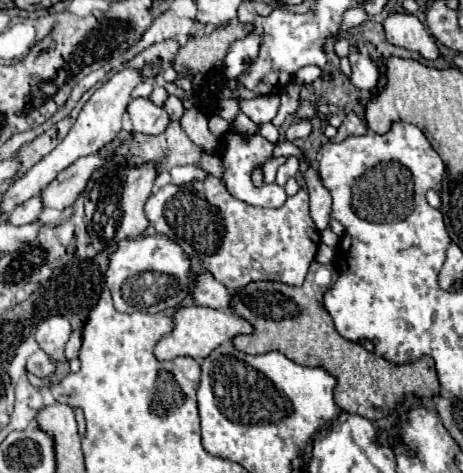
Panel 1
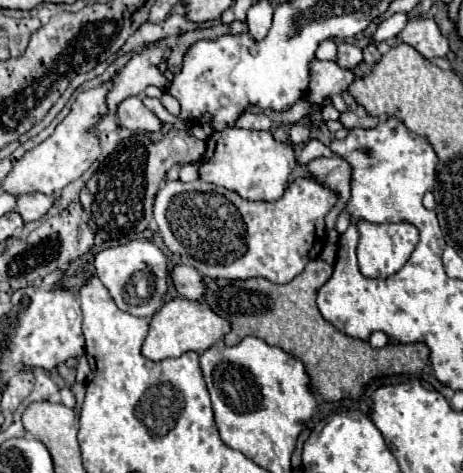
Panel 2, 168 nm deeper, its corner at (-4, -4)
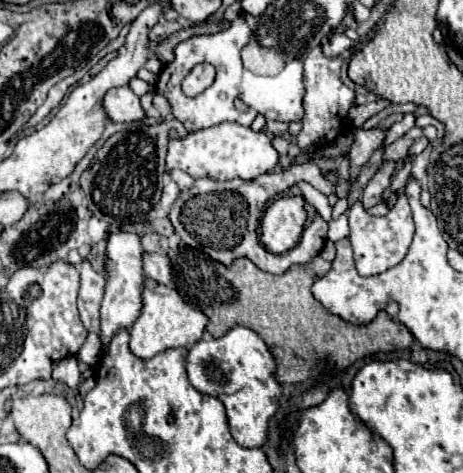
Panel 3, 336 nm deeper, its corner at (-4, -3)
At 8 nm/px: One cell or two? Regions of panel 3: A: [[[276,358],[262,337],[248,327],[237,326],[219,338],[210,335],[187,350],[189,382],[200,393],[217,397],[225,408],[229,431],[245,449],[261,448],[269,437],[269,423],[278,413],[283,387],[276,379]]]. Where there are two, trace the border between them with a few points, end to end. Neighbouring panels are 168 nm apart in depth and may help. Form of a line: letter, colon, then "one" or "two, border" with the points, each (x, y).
A: one

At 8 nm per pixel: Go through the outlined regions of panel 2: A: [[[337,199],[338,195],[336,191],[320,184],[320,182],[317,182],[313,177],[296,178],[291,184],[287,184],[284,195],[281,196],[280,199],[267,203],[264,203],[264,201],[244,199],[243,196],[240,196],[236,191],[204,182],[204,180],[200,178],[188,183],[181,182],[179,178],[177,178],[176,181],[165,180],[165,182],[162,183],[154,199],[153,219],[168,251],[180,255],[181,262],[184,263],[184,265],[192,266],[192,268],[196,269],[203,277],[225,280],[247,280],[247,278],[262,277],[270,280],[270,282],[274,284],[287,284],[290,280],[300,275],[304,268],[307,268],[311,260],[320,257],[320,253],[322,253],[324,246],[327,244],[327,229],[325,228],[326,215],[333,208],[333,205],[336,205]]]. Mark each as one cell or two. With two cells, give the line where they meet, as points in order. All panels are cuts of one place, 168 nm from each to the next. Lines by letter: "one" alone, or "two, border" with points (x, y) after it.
A: one

